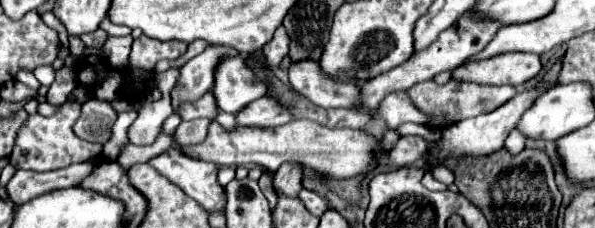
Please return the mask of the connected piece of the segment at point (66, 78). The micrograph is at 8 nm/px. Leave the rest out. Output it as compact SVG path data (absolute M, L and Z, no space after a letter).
M62 67L60 71L56 71L56 79L54 79L54 83L50 85L50 89L46 93L46 101L50 105L60 107L76 87L78 87L78 79L76 79L74 71Z

